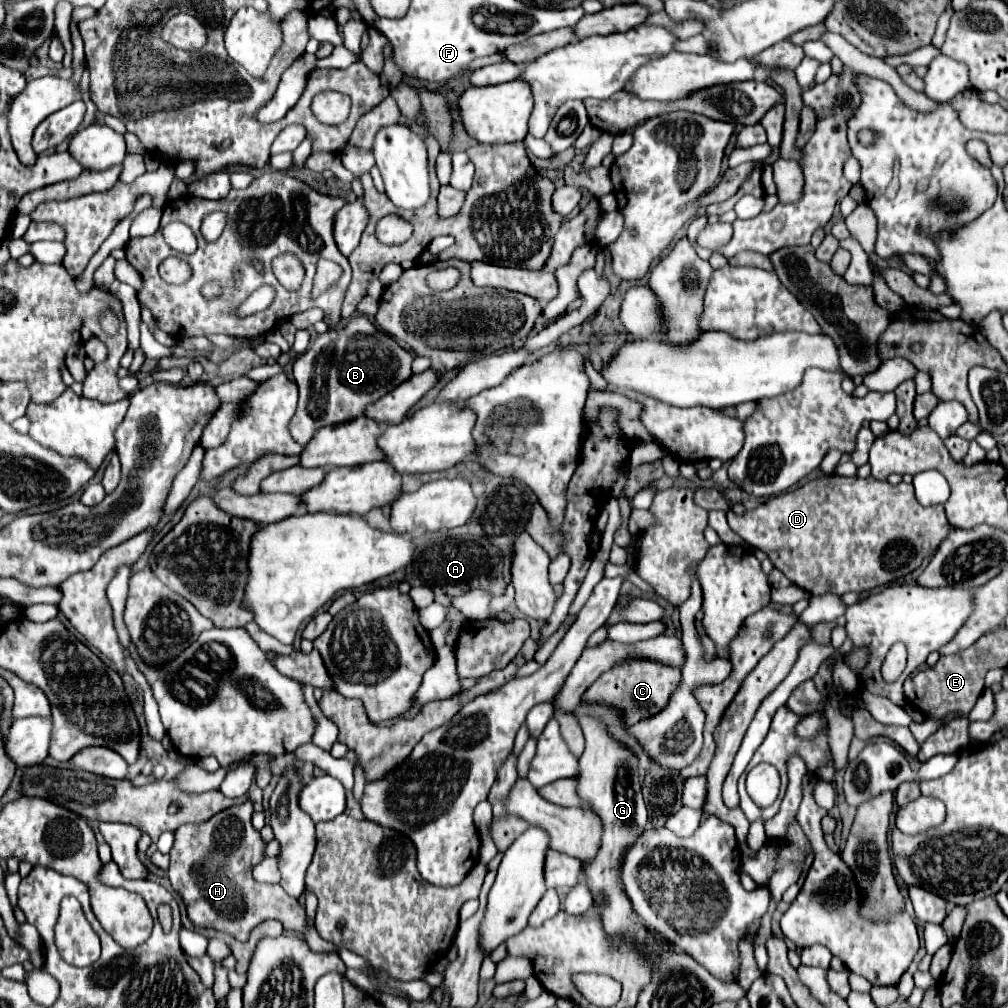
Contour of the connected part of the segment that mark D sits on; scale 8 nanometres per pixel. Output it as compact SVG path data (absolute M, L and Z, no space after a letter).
M838 474L810 480L744 516L728 512L728 524L744 542L766 552L786 578L814 596L884 588L914 572L950 532L944 506L920 506L912 484L892 486L872 476L862 480Z

